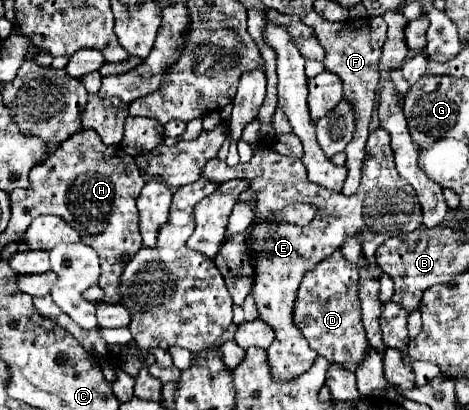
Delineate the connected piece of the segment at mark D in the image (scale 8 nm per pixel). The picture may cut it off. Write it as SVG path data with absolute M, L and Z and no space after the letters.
M333 252L325 264L317 264L313 272L307 272L297 292L293 318L305 334L309 346L319 356L325 356L329 362L337 362L355 372L357 362L369 348L357 304L357 266L345 262L341 252Z

